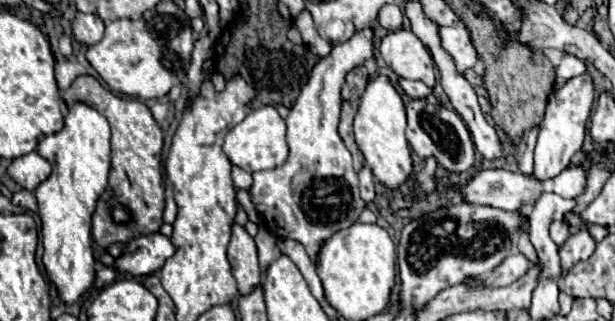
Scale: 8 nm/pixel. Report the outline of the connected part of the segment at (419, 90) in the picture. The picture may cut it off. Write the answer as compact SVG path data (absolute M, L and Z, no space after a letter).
M398 77L396 79L396 85L408 95L408 97L412 97L412 99L424 99L424 97L428 97L432 91L422 83L422 81L410 81L410 79L402 79L402 77Z

